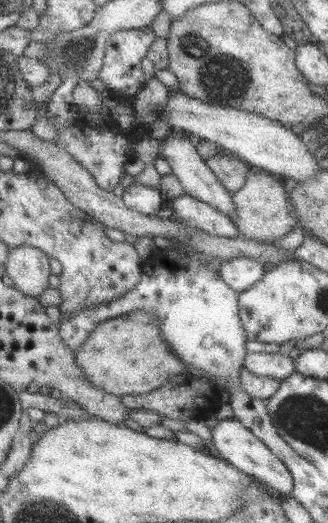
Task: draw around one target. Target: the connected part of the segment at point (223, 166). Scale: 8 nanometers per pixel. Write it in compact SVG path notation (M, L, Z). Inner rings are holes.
M214 154L205 157L205 164L228 192L238 191L246 181L246 176L254 170L238 157L228 154Z

